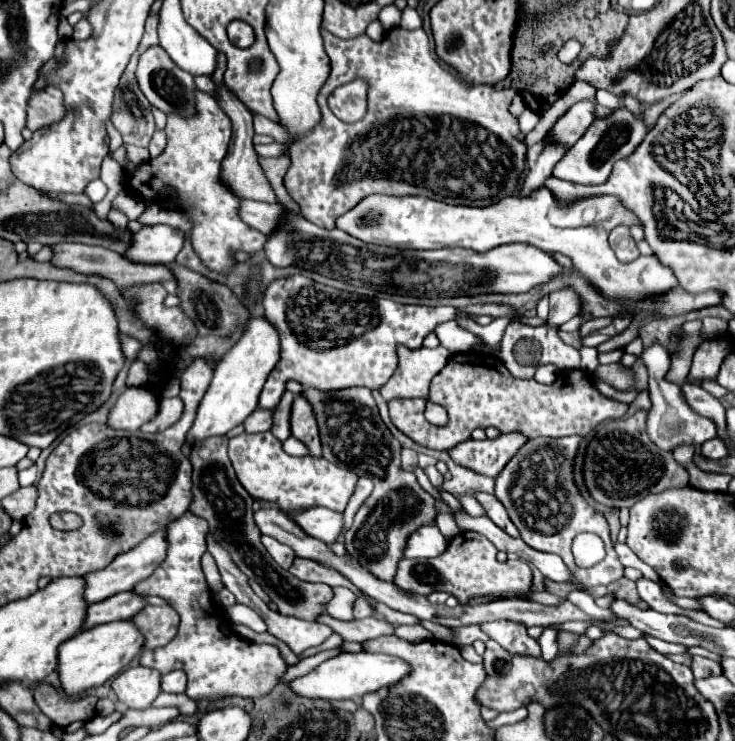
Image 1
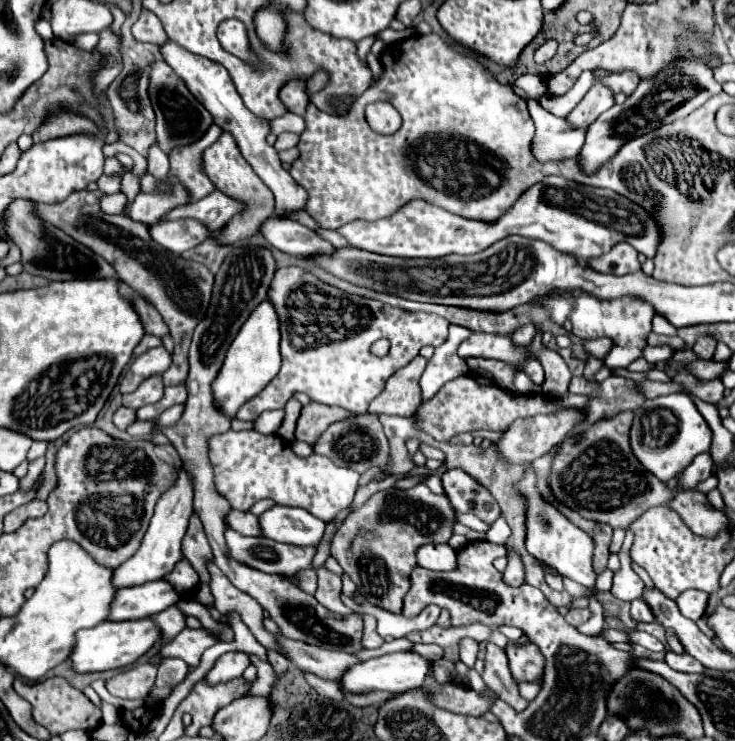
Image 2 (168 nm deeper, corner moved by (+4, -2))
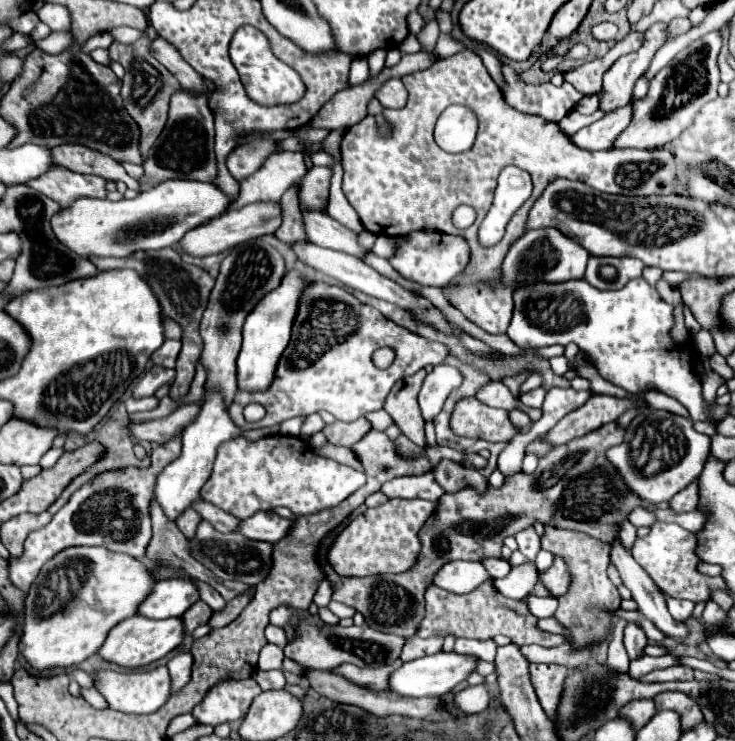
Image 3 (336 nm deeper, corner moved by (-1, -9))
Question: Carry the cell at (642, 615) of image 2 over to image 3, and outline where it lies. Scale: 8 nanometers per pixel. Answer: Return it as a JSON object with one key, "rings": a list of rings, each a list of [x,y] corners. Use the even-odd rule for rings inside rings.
{"rings":[[[628,622],[626,630],[624,630],[624,648],[626,648],[630,660],[636,660],[636,658],[644,656],[644,646],[646,644],[648,644],[648,638],[642,632],[642,628],[636,622]]]}

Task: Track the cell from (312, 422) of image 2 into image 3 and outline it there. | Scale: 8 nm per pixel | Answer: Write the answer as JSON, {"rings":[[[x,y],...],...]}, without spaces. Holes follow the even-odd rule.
{"rings":[[[358,418],[354,422],[334,422],[334,424],[328,424],[322,432],[326,434],[328,442],[334,444],[334,446],[354,446],[364,434],[368,434],[370,430],[370,422],[366,418]]]}

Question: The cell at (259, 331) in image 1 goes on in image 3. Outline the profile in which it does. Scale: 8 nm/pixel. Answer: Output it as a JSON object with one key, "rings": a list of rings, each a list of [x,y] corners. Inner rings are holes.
{"rings":[[[288,270],[284,274],[280,286],[270,290],[270,294],[266,294],[266,298],[262,298],[262,302],[258,302],[258,306],[254,306],[254,310],[248,314],[244,328],[242,328],[244,342],[242,342],[242,350],[238,356],[238,388],[264,390],[270,386],[270,382],[274,380],[276,364],[278,364],[284,348],[290,342],[292,324],[298,314],[298,302],[310,284],[312,284],[312,280],[308,276],[304,276],[296,270]]]}

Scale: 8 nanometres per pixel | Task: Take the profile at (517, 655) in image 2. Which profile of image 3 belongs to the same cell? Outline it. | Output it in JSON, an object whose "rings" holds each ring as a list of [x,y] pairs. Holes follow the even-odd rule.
{"rings":[[[530,664],[530,676],[536,688],[536,696],[548,718],[552,718],[552,722],[558,714],[558,698],[562,698],[562,682],[566,680],[566,674],[566,666]]]}

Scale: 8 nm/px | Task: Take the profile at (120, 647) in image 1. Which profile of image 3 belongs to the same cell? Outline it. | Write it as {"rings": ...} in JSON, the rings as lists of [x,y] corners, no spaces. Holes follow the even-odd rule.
{"rings":[[[134,614],[126,620],[122,620],[118,626],[114,626],[104,642],[104,646],[98,650],[98,654],[124,668],[140,668],[148,666],[160,658],[164,658],[168,652],[178,648],[184,642],[184,624],[180,618],[166,618],[166,620],[148,620],[146,616]]]}

